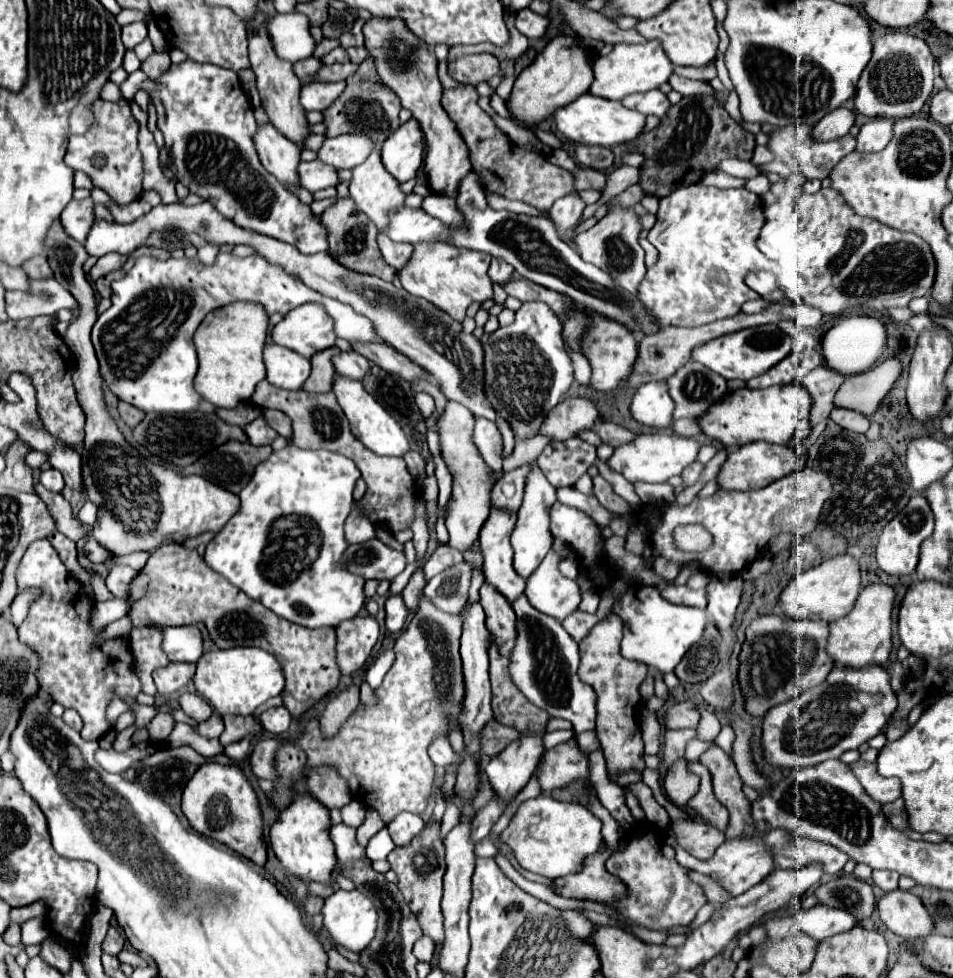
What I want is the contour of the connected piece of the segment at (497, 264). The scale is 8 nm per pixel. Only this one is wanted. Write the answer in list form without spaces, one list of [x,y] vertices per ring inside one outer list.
[[[499,258],[491,260],[491,266],[489,266],[489,278],[491,278],[491,282],[505,284],[511,278],[511,274],[513,274],[513,268],[507,262],[503,262]]]

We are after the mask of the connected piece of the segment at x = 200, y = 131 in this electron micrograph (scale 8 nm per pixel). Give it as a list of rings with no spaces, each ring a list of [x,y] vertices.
[[[185,60],[177,66],[173,64],[169,72],[161,76],[161,82],[155,84],[141,70],[137,70],[129,74],[127,80],[119,86],[123,98],[131,100],[135,92],[143,86],[143,82],[147,92],[153,96],[159,116],[159,130],[165,136],[165,144],[169,144],[173,172],[181,184],[185,184],[193,194],[199,194],[201,198],[209,200],[225,218],[233,220],[241,228],[249,228],[259,234],[293,244],[299,248],[301,254],[317,254],[327,250],[327,234],[325,228],[321,226],[321,220],[311,214],[309,206],[301,204],[295,194],[291,194],[283,184],[279,184],[279,180],[273,174],[263,170],[263,164],[259,162],[259,156],[251,140],[257,128],[253,106],[243,92],[237,72],[213,64],[197,64],[193,60]]]

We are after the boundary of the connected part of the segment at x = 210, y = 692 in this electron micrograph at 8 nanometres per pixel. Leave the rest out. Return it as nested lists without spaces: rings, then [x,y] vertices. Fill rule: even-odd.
[[[229,648],[229,650],[211,650],[197,660],[195,688],[207,698],[219,714],[239,714],[251,716],[255,710],[269,698],[283,692],[285,676],[283,668],[269,652],[261,648]]]

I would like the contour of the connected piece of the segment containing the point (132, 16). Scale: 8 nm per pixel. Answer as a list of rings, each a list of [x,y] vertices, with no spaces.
[[[121,10],[121,12],[117,14],[117,22],[119,22],[121,26],[131,24],[131,22],[135,22],[135,20],[145,20],[145,14],[139,12],[139,10]]]

